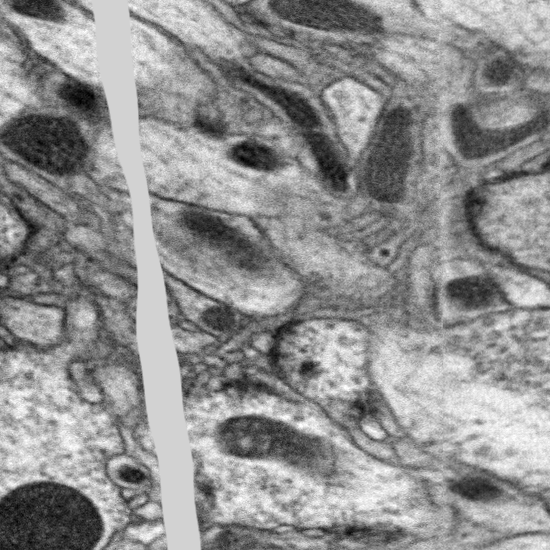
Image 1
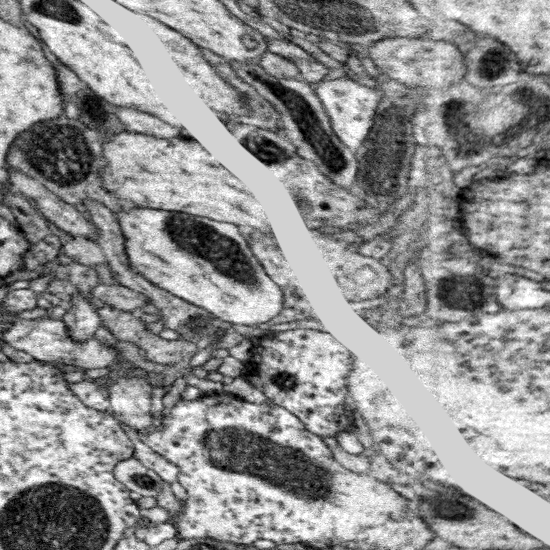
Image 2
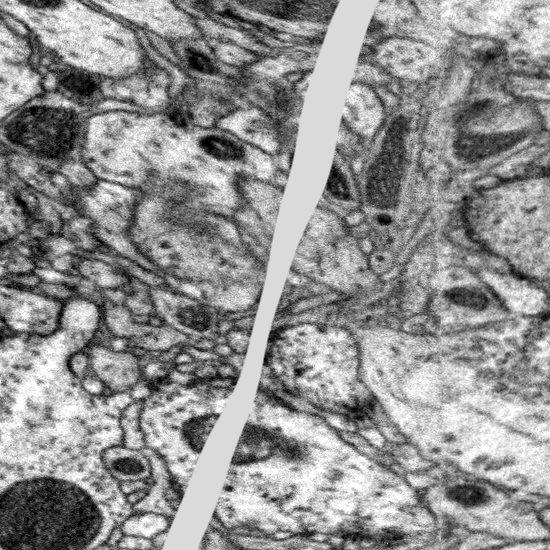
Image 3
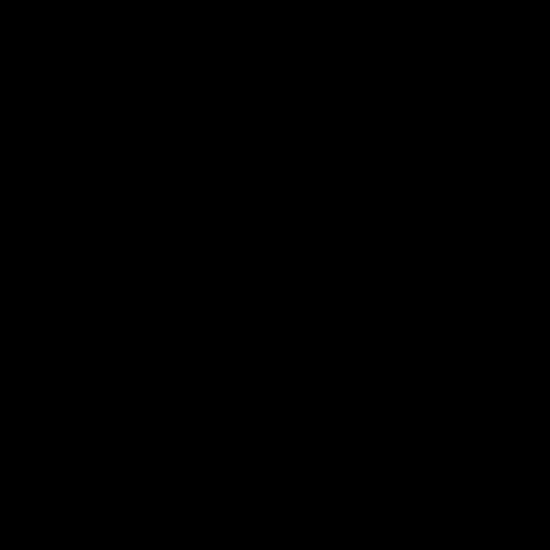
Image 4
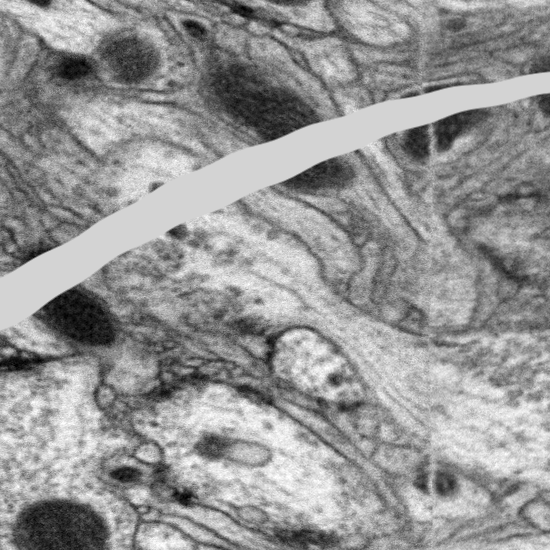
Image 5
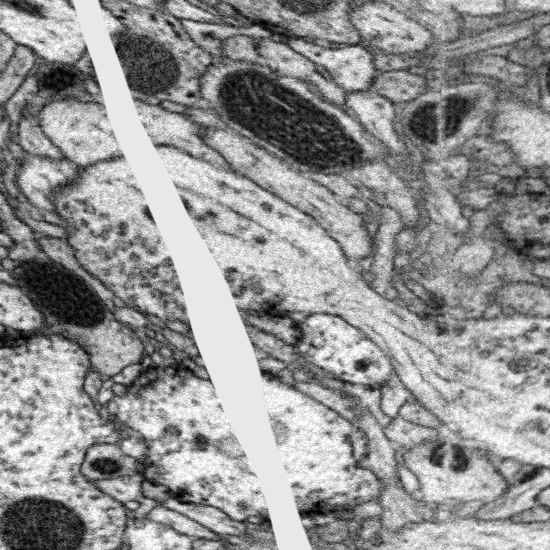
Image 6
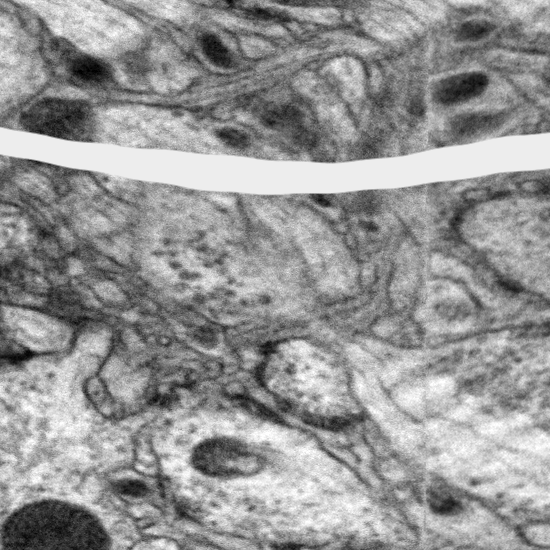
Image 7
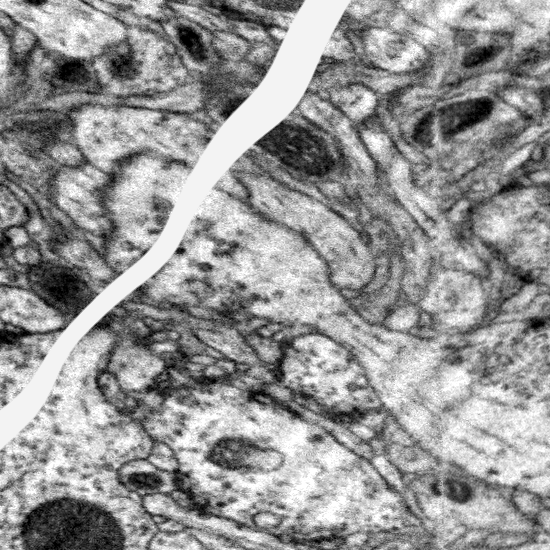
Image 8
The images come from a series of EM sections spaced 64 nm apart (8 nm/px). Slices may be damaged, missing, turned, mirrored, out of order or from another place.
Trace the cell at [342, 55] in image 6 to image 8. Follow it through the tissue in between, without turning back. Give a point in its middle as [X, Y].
[358, 102]

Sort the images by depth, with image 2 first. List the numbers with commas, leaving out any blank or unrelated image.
2, 1, 3, 7, 8, 5, 6

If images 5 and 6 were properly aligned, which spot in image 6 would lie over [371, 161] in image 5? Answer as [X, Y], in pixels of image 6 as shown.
[380, 141]

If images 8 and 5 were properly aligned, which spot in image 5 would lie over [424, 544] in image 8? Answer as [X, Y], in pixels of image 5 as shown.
[413, 547]

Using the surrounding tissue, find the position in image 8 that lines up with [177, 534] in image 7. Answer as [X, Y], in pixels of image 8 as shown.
[197, 529]

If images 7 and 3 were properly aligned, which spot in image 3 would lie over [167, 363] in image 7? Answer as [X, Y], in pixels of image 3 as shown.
[156, 344]

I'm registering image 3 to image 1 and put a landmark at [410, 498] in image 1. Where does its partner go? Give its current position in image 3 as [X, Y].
[411, 505]

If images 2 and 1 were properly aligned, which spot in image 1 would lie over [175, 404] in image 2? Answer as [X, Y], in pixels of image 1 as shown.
[199, 395]

